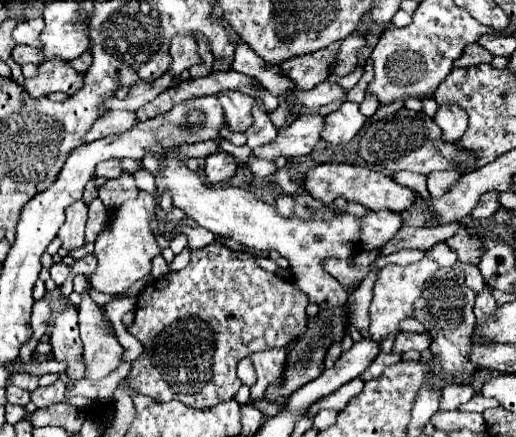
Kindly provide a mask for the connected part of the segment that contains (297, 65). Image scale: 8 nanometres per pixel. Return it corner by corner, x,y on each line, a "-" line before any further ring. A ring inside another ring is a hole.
337,43
319,49
317,53
301,55
301,57
291,57
289,61
281,63
281,71
289,79
305,79
309,89
313,89
317,83
323,83
327,79
325,71
333,63
333,53
337,53

